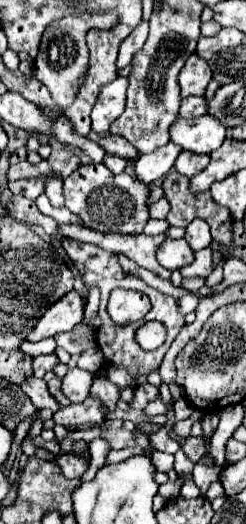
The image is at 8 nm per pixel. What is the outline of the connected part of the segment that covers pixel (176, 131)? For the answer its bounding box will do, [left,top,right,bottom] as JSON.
[169,114,227,154]

